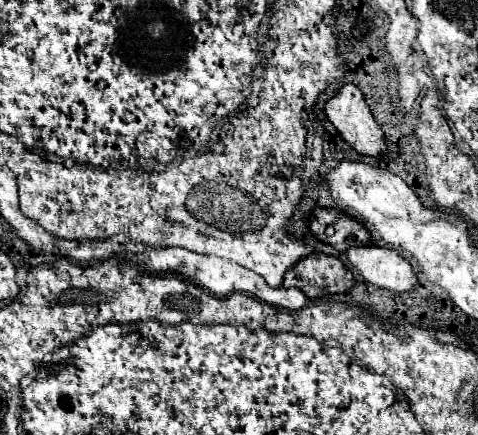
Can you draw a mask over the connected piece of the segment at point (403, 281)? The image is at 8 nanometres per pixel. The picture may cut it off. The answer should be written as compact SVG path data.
M374 245L350 247L346 251L346 259L370 285L390 291L406 291L416 285L412 265L392 249Z

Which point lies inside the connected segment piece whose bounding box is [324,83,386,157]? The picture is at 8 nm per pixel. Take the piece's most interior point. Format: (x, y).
(347, 111)

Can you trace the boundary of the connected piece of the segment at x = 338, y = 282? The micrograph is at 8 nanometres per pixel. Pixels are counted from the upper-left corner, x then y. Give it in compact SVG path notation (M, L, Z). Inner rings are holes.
M310 253L308 257L296 261L282 281L282 287L298 287L310 299L346 293L352 285L352 273L342 265L342 261L324 253Z

